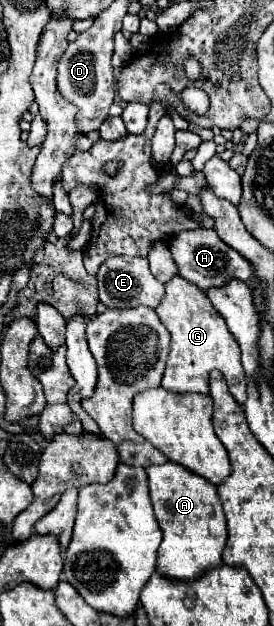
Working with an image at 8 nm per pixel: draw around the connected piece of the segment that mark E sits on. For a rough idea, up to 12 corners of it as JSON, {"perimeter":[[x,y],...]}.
{"perimeter":[[111,256],[97,272],[107,308],[155,308],[165,294],[147,258]]}

